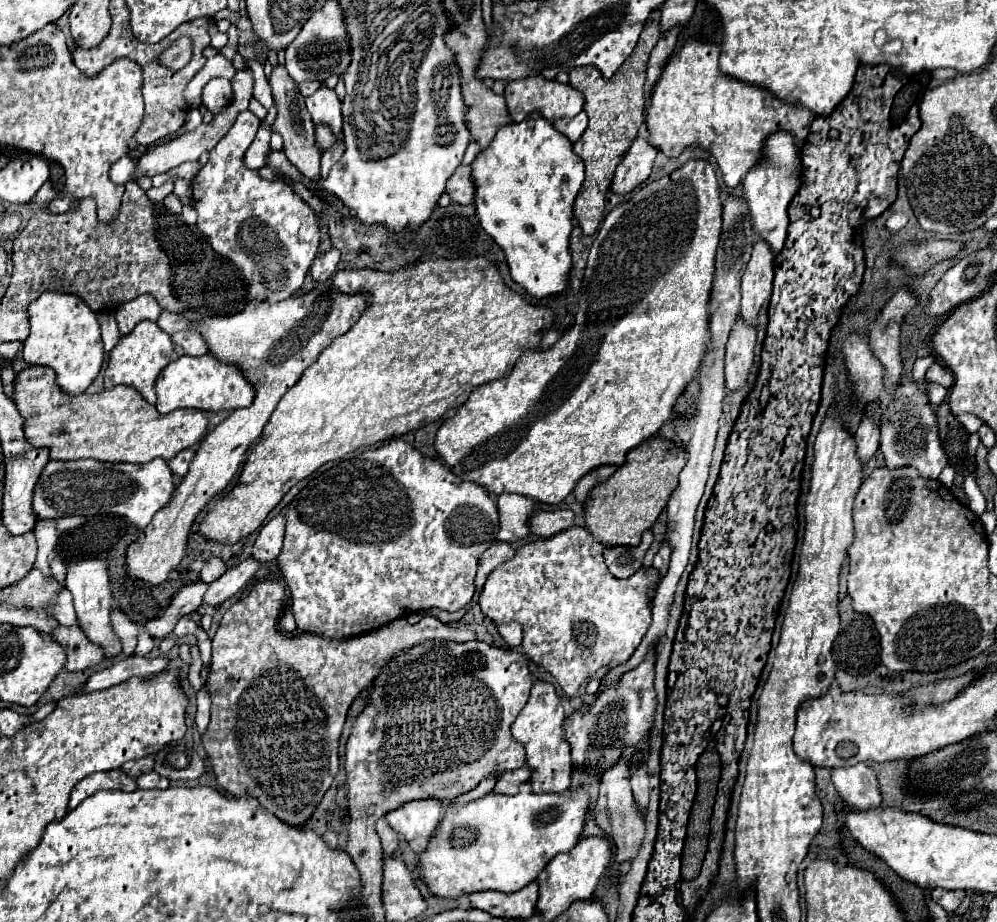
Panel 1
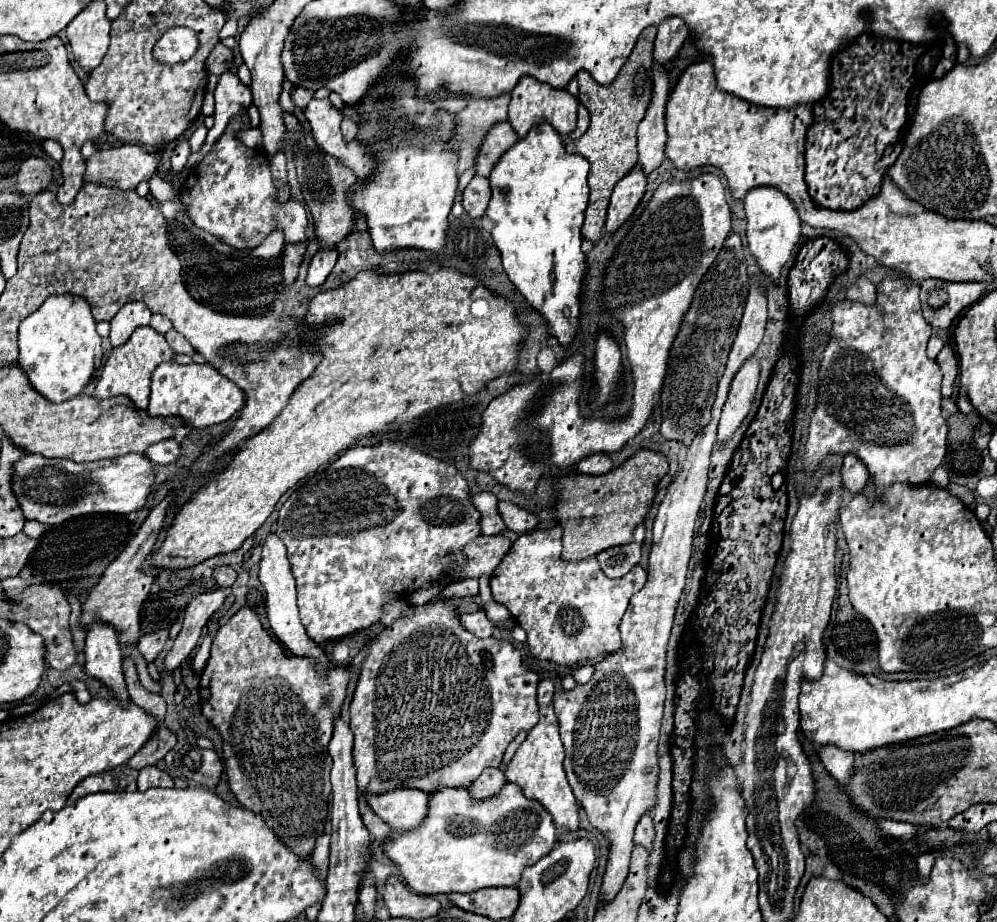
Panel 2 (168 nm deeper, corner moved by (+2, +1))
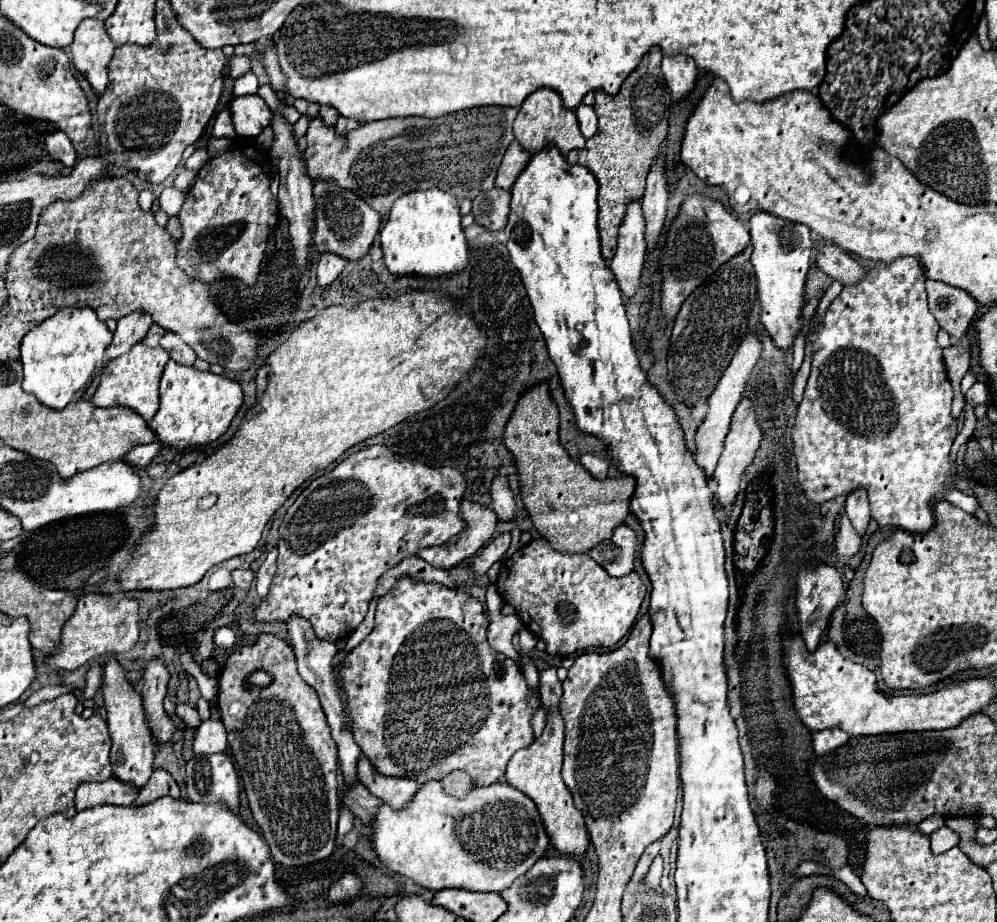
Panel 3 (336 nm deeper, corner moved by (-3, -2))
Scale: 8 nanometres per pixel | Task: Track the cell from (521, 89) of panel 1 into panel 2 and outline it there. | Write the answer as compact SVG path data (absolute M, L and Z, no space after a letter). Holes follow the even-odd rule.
M522 77L518 85L512 91L512 101L510 101L510 111L508 111L508 121L514 127L514 131L520 137L526 137L526 133L540 123L552 123L552 127L566 137L568 133L574 131L576 125L576 111L578 111L578 99L570 95L568 91L554 89L546 83L536 81L534 77Z

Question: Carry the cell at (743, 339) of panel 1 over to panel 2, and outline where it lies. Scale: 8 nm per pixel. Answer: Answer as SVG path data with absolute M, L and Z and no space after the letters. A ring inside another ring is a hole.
M752 357L740 367L736 377L732 379L728 401L722 409L722 419L718 425L718 445L720 447L726 445L734 437L736 429L742 425L746 415L750 413L756 385L758 385L758 375L760 375L760 365L756 357Z

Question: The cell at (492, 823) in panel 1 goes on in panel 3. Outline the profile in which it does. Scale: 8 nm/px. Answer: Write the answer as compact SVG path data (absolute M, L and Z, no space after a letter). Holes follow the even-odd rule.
M427 782L419 788L419 794L407 810L391 810L387 804L381 804L373 824L373 846L381 862L427 890L439 892L445 888L461 888L469 892L503 892L545 854L549 834L535 802L507 782L475 788L469 798L449 796L441 782Z

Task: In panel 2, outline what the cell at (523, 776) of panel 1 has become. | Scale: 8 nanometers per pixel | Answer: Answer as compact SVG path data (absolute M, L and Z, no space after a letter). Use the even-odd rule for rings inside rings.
M500 767L484 769L482 775L468 787L468 793L474 799L488 799L488 797L496 795L504 783L506 783L506 777Z

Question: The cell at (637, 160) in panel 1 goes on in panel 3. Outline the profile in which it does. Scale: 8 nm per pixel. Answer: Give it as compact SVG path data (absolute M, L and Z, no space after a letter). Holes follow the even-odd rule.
M631 200L627 204L625 218L619 226L617 250L609 266L625 298L637 292L645 250L647 242L645 242L645 218L643 218L641 200Z

